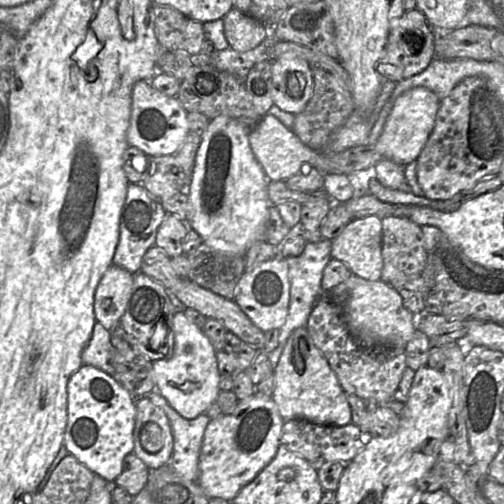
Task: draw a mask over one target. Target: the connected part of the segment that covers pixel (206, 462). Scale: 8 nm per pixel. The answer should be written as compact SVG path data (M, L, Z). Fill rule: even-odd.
M256 392L240 400L232 414L211 419L202 441L197 480L205 495L232 501L275 457L283 424L272 397Z

